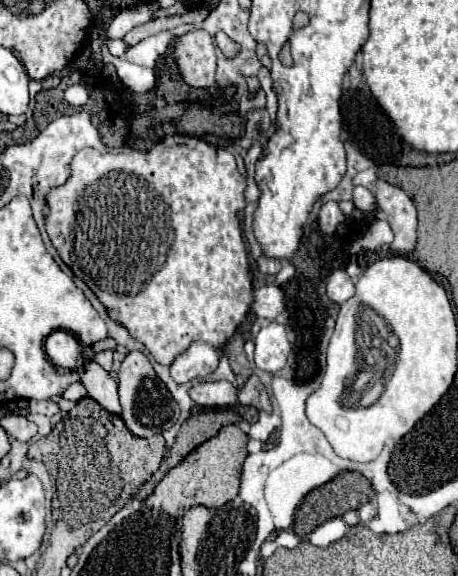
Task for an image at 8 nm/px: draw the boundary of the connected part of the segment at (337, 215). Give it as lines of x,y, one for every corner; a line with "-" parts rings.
326,202
322,208
320,208
320,214
318,214
318,224
320,224
320,230
326,232
326,234
332,234
336,230
336,226
340,222
344,222
344,214
338,206
338,202

